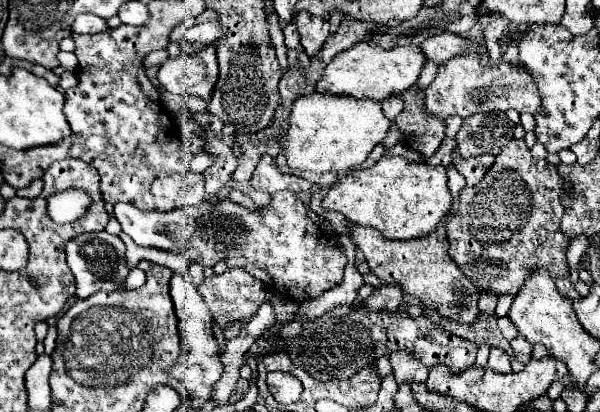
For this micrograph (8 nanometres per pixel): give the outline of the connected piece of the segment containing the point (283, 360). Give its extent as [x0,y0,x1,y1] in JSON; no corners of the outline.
[257,352,295,386]

